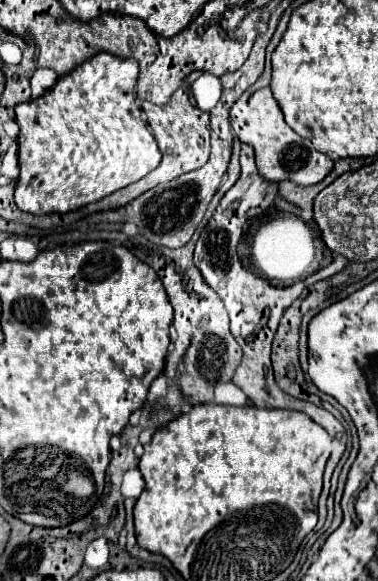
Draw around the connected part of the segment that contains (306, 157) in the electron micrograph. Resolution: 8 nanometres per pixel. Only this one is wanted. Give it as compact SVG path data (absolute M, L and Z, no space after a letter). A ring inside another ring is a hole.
M261 88L249 98L247 126L251 134L251 144L255 148L257 170L265 180L271 180L271 182L291 180L299 186L313 186L333 170L333 160L327 154L317 152L311 142L301 138L295 130L291 130L285 124L281 108L271 94L271 88Z

